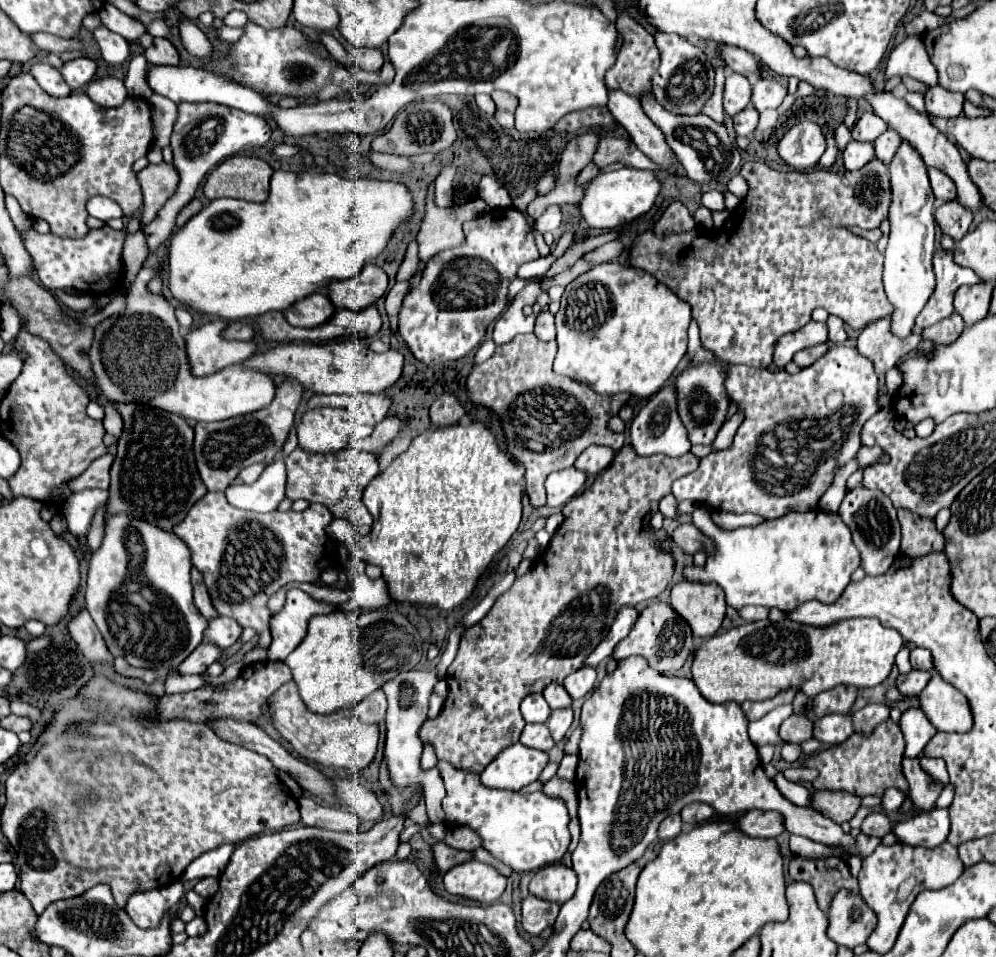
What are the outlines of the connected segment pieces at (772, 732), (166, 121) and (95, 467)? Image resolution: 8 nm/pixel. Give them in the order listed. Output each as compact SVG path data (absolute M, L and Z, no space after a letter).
M784 704L774 708L772 712L768 712L764 718L750 722L748 726L748 734L750 740L756 746L764 746L764 744L780 744L784 746L784 740L778 734L778 726L792 714L792 704Z
M152 94L150 96L150 106L152 106L152 120L154 120L154 136L156 136L156 144L160 148L170 144L170 134L172 134L172 126L176 122L176 104L174 102L164 102L162 96Z
M102 454L100 458L96 458L84 474L80 474L76 480L68 482L70 490L84 490L84 488L108 490L108 486L110 486L110 474L108 472L110 472L112 460L114 458L110 454Z

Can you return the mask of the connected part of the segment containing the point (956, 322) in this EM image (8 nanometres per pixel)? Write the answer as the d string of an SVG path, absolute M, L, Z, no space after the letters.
M954 312L952 316L948 316L946 320L942 320L940 324L926 328L922 332L922 338L938 342L938 344L952 344L952 342L958 340L958 336L962 334L962 330L964 330L964 320L960 318L960 314Z

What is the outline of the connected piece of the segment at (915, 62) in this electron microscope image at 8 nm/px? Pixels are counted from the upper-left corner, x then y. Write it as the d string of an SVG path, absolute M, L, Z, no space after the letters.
M920 36L906 38L892 50L886 66L886 78L892 76L912 76L930 88L938 84L938 72L932 66Z

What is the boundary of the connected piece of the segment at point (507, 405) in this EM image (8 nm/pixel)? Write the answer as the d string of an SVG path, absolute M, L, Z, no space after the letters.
M520 334L512 342L498 346L496 354L490 356L486 362L478 364L472 368L466 388L470 394L470 400L482 406L492 408L504 426L506 434L506 444L508 452L514 454L516 460L520 460L526 468L526 494L530 498L530 504L534 508L546 506L546 490L544 490L544 480L550 472L568 468L574 464L574 460L592 444L604 444L614 450L620 450L624 446L624 434L616 434L608 428L608 420L612 416L618 416L618 410L622 404L630 398L628 394L620 396L600 396L592 392L586 384L568 380L564 376L556 376L552 370L552 362L556 356L556 342L540 342L534 334Z

